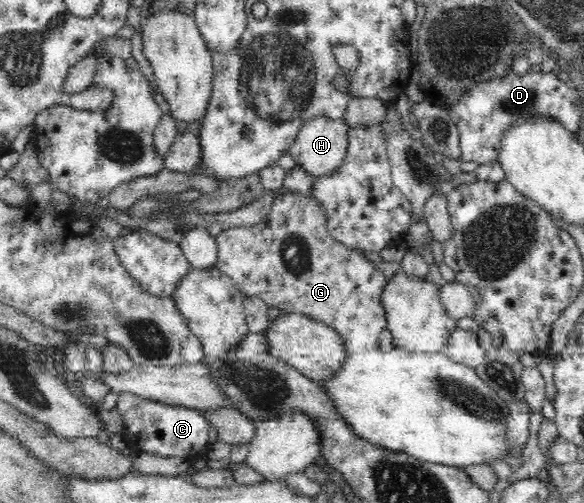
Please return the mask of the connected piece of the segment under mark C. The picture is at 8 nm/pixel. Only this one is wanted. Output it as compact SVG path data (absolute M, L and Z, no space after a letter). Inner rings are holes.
M119 393L117 408L122 416L125 427L123 431L124 439L136 444L140 452L194 460L206 455L211 447L210 439L208 439L210 422L208 422L208 418L199 410L164 404L157 400L146 399L140 395L135 395L134 393Z

